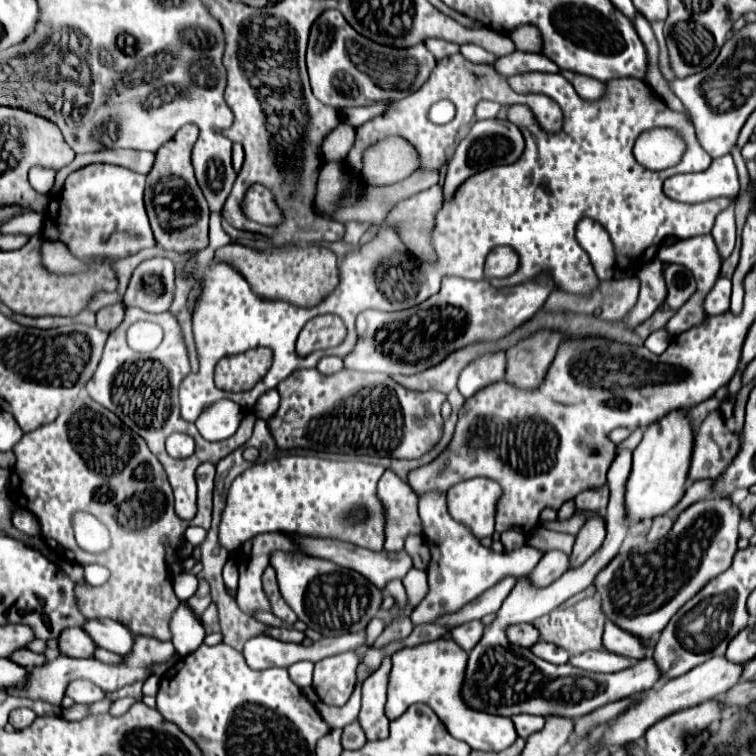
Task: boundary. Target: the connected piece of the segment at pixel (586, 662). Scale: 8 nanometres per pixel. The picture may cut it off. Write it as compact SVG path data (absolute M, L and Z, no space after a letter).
M595 650L595 652L571 656L569 662L575 668L583 668L587 672L619 672L619 670L625 670L629 666L627 658L623 658L619 654L605 652L605 650Z

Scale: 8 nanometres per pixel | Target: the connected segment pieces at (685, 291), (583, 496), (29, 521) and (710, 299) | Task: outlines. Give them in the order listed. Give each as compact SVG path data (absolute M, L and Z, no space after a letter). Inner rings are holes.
M667 264L663 270L665 284L667 284L667 300L661 304L663 310L677 310L681 308L691 294L695 292L695 278L689 270L679 264Z
M597 488L597 490L587 490L575 496L575 504L579 510L591 510L591 512L605 512L609 502L609 488Z
M17 510L13 512L13 526L29 536L37 536L39 534L39 522L35 520L35 516L27 510Z
M717 278L713 290L705 298L705 312L709 316L719 316L729 310L729 298L731 298L731 280L729 278Z

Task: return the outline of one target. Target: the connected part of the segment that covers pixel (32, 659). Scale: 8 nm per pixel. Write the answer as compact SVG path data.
M21 648L19 652L13 652L9 658L15 664L23 664L25 668L33 668L33 666L39 666L41 662L45 662L45 656L43 654L33 654L27 648Z

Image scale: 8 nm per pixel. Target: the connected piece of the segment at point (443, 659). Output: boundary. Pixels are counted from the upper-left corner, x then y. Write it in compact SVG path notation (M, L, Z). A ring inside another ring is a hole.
M441 638L435 642L419 644L415 648L403 648L391 656L391 676L387 688L385 716L389 720L399 718L411 704L427 704L443 720L445 728L459 740L467 742L475 750L505 750L515 740L515 728L511 718L491 716L487 712L475 712L463 704L459 688L463 686L463 668L467 668L467 654L451 640Z

